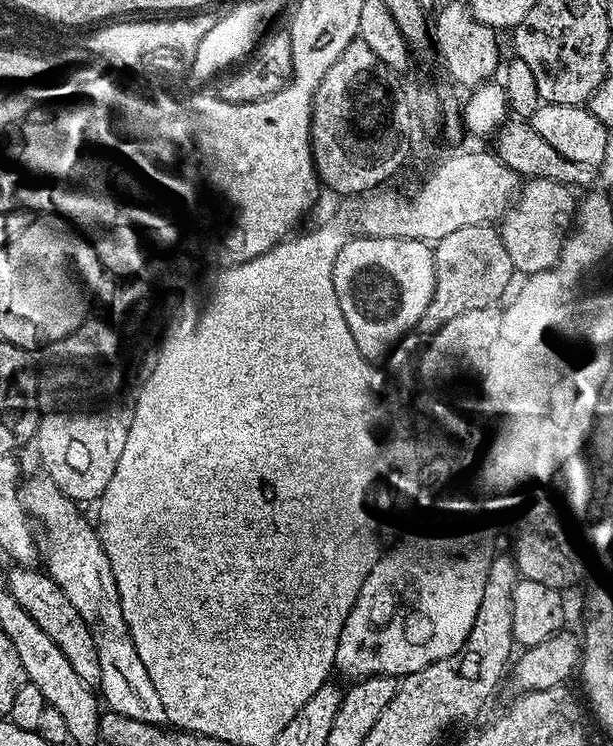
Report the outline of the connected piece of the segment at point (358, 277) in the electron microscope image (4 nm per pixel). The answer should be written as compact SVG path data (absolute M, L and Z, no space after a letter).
M357 235L338 250L332 277L338 306L363 356L376 362L415 329L434 292L434 248L423 240Z

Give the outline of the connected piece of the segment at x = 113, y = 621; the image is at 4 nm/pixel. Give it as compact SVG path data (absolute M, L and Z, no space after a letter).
M36 470L33 476L25 475L20 485L20 501L24 511L44 533L38 536L38 552L42 557L43 567L48 577L70 598L70 606L78 610L82 622L90 630L94 638L94 650L98 650L98 670L100 671L99 695L103 703L111 711L132 718L134 722L163 725L166 721L166 710L162 710L162 698L158 698L158 690L154 690L154 682L150 682L150 674L146 674L146 666L142 666L142 658L138 658L138 650L134 650L134 638L130 638L130 630L122 618L122 602L118 598L118 586L114 582L114 570L110 570L110 558L106 558L106 550L100 541L99 531L80 513L81 505L68 499L58 486L54 486L54 478L50 478L43 470Z

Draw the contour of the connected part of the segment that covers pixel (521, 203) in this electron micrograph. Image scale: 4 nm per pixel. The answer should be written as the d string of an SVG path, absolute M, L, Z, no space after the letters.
M534 176L523 181L513 201L498 221L502 246L510 254L510 262L517 273L541 272L555 264L570 228L570 217L575 215L577 197L566 184L550 182L550 178Z

